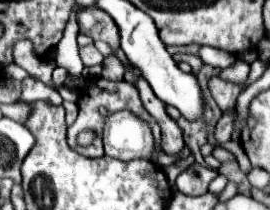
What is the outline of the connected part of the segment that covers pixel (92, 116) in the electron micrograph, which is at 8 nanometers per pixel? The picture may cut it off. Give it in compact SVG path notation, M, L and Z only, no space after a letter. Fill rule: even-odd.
M98 77L98 79L88 81L88 85L84 87L84 93L82 93L80 99L78 99L78 109L80 109L80 113L78 113L76 122L67 128L67 142L72 145L74 151L78 151L78 153L84 155L84 157L102 157L102 155L104 155L102 137L100 137L100 129L102 129L102 115L100 115L100 111L98 111L100 107L106 107L110 113L128 109L128 111L136 113L138 117L142 117L144 121L148 121L148 123L152 125L152 131L154 131L154 137L156 137L156 145L158 145L158 149L160 149L160 129L158 129L158 123L154 121L154 117L150 117L150 113L146 113L146 109L142 109L142 101L140 101L138 89L136 89L134 85L130 85L130 83L126 83L126 81L110 81L110 79ZM88 129L94 131L92 147L80 147L76 139L78 139L78 135L80 135L82 131L88 131Z

